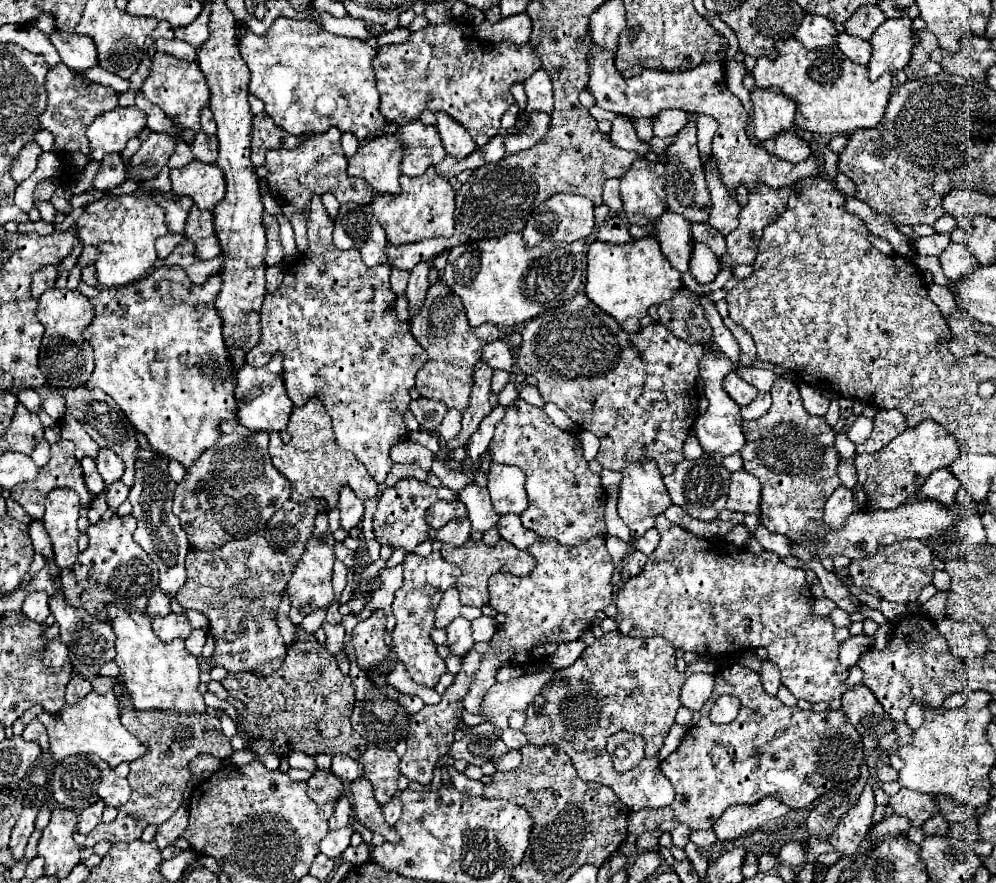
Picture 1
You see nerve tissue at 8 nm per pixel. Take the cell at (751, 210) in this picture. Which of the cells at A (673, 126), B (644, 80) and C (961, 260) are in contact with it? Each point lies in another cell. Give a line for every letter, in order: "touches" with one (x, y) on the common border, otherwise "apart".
A: apart
B: touches (769, 187)
C: apart

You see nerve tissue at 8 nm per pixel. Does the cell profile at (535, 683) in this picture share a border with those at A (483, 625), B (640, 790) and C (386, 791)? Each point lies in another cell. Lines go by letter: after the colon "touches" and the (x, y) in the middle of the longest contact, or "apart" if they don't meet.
A: apart
B: touches (539, 692)
C: apart

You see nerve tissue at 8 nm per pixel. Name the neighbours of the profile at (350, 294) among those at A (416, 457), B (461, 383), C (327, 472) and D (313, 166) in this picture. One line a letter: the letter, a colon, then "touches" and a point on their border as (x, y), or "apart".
A: touches (392, 447)
B: touches (423, 349)
C: touches (335, 438)
D: touches (307, 220)

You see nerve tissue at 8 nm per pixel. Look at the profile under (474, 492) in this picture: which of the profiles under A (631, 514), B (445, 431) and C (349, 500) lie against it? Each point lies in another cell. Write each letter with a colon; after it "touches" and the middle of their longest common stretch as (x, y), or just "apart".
A: apart
B: apart
C: apart

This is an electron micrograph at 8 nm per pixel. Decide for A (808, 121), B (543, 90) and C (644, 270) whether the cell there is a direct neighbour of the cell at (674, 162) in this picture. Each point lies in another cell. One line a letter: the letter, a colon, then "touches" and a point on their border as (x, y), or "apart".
A: apart
B: apart
C: apart

